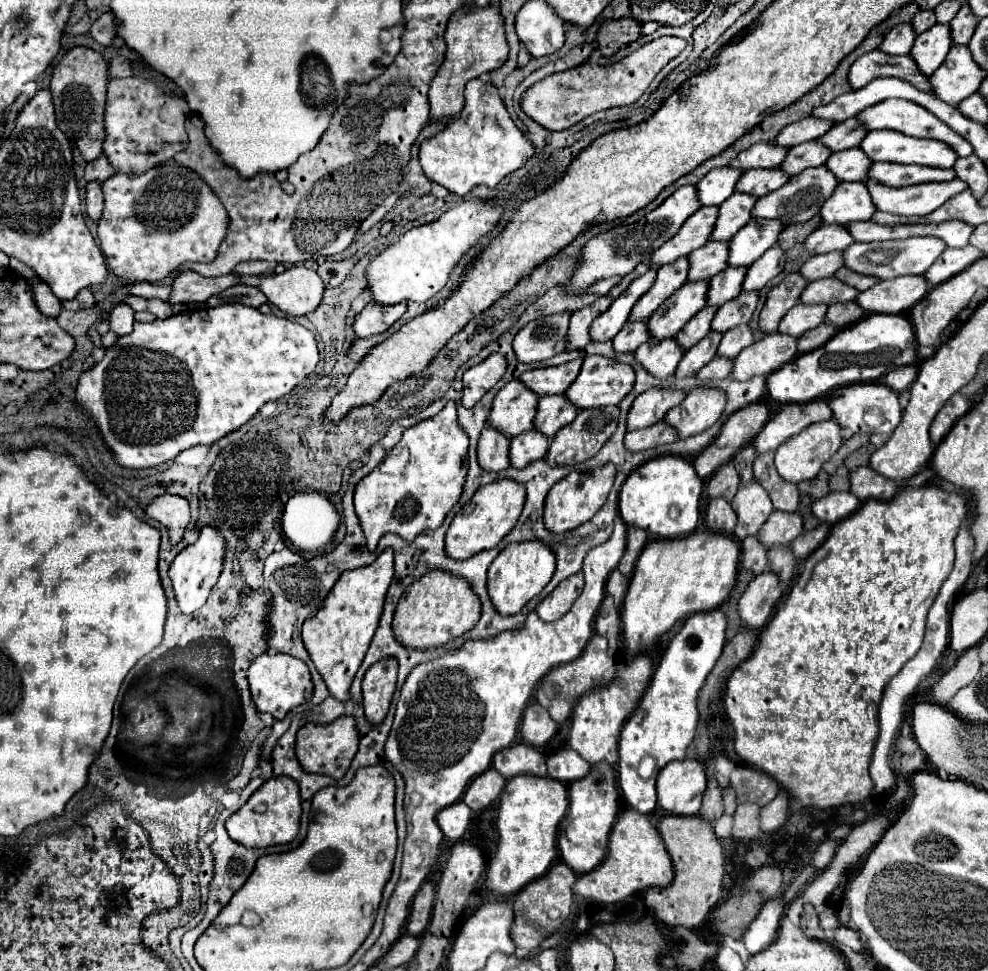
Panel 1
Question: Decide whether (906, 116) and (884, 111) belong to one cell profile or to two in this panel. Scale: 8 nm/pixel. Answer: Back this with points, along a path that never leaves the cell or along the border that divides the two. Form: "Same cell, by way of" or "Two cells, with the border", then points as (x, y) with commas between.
Same cell, by way of (904, 112)

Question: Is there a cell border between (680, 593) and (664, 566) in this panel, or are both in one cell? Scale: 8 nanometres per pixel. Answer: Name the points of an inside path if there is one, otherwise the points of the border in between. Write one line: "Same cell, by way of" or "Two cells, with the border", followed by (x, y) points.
Same cell, by way of (679, 576)

